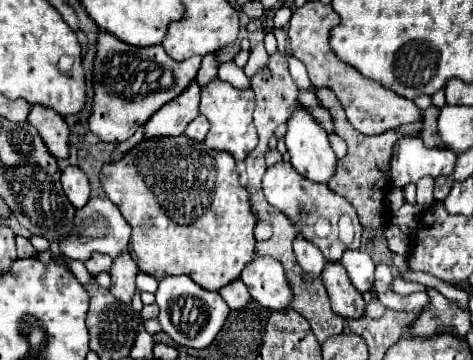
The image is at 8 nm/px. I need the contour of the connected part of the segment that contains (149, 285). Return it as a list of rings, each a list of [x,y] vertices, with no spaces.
[[[138,273],[136,275],[136,287],[140,291],[148,291],[148,293],[154,293],[158,289],[158,281],[152,277],[152,275],[146,275],[146,273]]]

